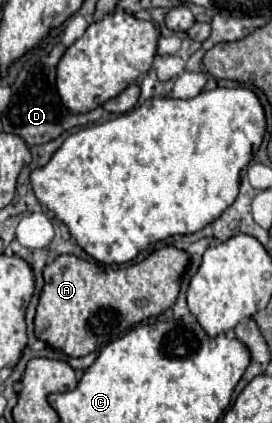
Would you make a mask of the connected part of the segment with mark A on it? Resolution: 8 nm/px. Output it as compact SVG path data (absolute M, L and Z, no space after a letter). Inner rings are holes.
M165 246L161 250L155 250L145 260L125 266L125 268L105 268L93 262L81 260L73 254L61 254L51 264L47 264L43 270L45 288L41 292L39 306L37 306L35 336L67 356L73 356L73 358L87 356L95 352L99 346L123 336L131 326L171 308L179 296L181 274L185 272L187 264L189 264L189 254L175 246Z

